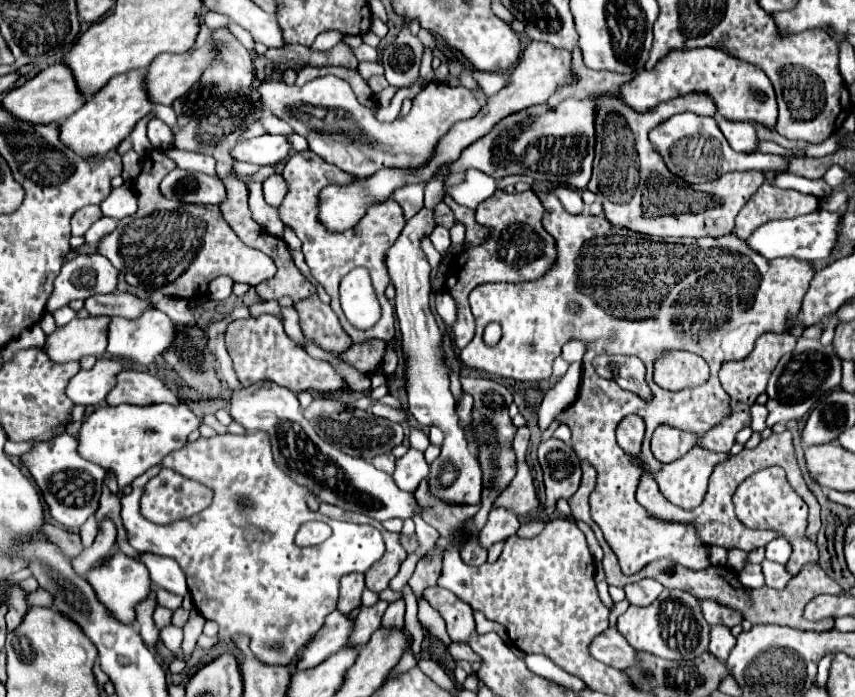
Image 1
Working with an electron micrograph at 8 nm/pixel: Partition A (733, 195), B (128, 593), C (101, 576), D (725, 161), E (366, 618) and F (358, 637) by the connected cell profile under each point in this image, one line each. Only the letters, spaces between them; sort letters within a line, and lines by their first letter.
A
B C
D
E F

